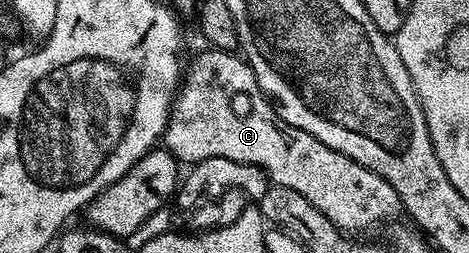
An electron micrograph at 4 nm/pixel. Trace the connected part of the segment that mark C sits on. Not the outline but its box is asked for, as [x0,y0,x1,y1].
[163,47,402,235]

